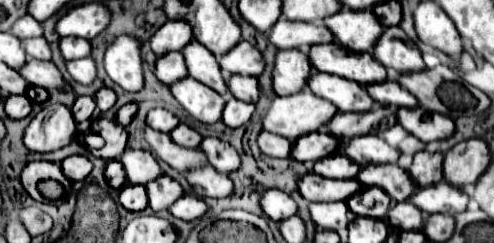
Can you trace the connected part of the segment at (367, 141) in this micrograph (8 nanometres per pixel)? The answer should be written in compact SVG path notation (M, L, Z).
M378 135L344 137L338 141L338 153L350 157L360 167L364 163L396 163L396 149Z

